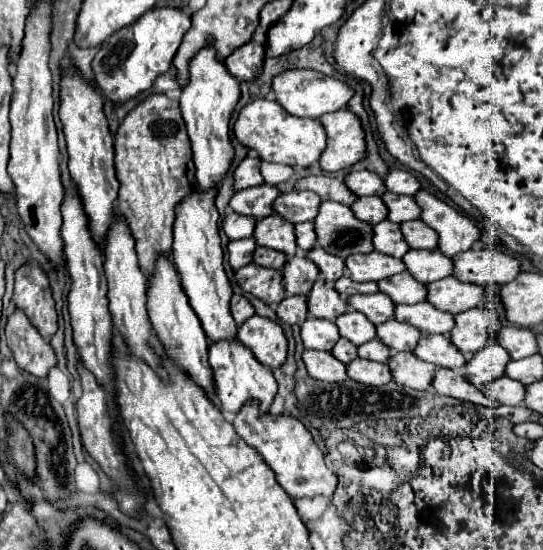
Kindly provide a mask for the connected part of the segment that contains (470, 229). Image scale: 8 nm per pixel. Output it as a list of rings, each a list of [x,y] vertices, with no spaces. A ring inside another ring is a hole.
[[[418,190],[414,194],[416,204],[420,204],[420,218],[438,234],[438,250],[444,256],[456,256],[458,252],[468,250],[476,240],[480,240],[480,230],[476,224],[462,216],[458,210],[438,200],[434,194],[426,190]]]

